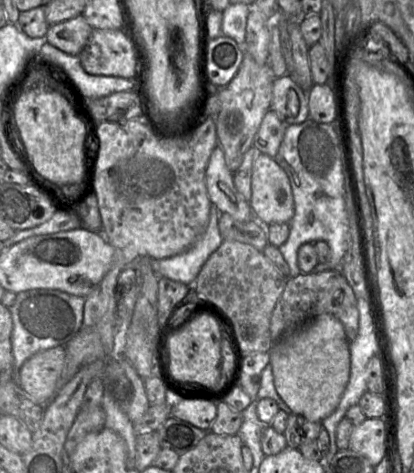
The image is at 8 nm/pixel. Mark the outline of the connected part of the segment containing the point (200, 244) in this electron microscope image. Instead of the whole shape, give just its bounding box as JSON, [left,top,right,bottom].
[154,204,224,286]

